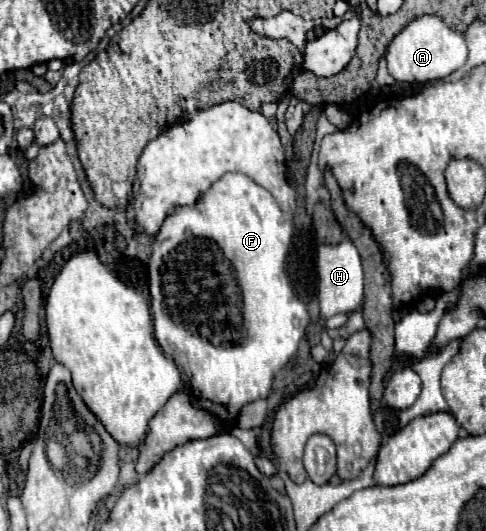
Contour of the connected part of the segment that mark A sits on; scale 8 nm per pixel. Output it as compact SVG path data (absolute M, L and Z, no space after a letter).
M420 16L412 20L388 46L386 64L388 72L398 82L430 82L450 76L454 70L464 66L468 56L464 36L450 30L440 18L436 16Z

